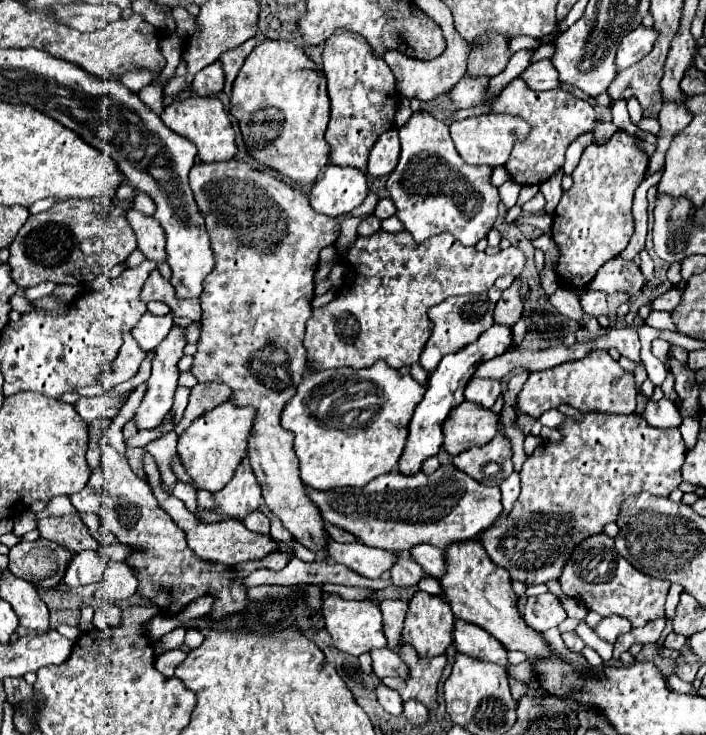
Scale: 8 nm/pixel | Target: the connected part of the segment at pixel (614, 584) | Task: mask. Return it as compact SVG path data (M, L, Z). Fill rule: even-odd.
M595 534L579 542L571 558L567 560L567 566L563 566L563 574L559 576L557 582L561 584L565 596L583 602L589 610L601 616L611 616L611 614L623 616L631 622L633 628L641 628L647 622L665 614L663 606L669 592L669 582L651 578L635 570L623 556L615 558L615 544L613 538L609 538L607 534Z

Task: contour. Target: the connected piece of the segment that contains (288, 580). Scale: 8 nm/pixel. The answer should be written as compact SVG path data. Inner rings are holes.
M293 558L281 572L271 572L265 568L259 568L251 572L245 580L245 586L259 586L259 584L279 584L279 586L295 586L295 584L347 584L353 587L366 587L373 590L384 589L393 585L391 579L382 580L363 578L357 572L349 570L343 564L335 562L325 562L325 560L315 560L311 564Z

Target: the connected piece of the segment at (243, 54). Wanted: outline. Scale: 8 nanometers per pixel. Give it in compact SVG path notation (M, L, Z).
M249 38L247 42L243 42L241 46L233 48L233 50L227 50L227 54L221 56L221 62L223 62L223 70L225 70L225 76L227 76L227 82L225 82L225 94L229 94L232 90L233 80L239 72L239 68L243 66L245 58L249 56L249 52L255 48L257 44L257 38Z

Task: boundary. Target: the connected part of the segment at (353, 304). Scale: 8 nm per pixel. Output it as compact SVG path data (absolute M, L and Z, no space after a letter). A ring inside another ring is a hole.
M375 232L367 238L357 238L355 244L343 254L349 279L339 292L339 296L329 302L327 306L315 308L313 316L307 320L307 334L305 334L305 348L311 366L319 372L325 368L339 368L351 366L355 370L373 366L377 360L385 360L391 368L411 366L419 362L419 354L425 342L431 336L431 320L427 310L439 302L443 302L451 294L481 294L487 292L493 282L503 276L519 276L525 266L525 256L515 246L501 250L495 256L487 256L475 248L463 246L455 240L453 234L439 234L429 238L427 242L417 244L411 234L399 232Z

